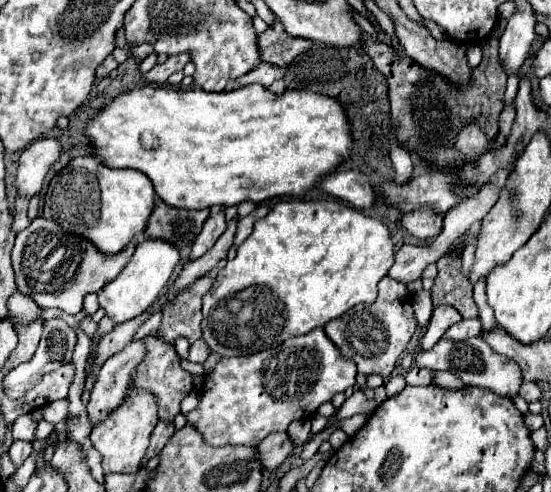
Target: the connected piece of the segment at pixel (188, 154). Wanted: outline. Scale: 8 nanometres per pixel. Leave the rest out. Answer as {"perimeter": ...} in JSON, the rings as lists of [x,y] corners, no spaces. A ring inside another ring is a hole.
{"perimeter":[[[249,84],[233,92],[143,86],[119,94],[111,104],[99,110],[95,118],[87,122],[85,136],[93,142],[95,154],[105,166],[141,170],[153,182],[157,196],[173,208],[203,210],[215,204],[235,206],[243,200],[259,204],[281,196],[301,198],[313,186],[333,198],[349,202],[357,210],[369,210],[375,204],[375,194],[367,174],[335,170],[351,156],[351,130],[345,110],[341,110],[341,104],[333,102],[333,98],[309,94],[307,90],[285,90],[283,94],[273,94],[261,84]]]}

